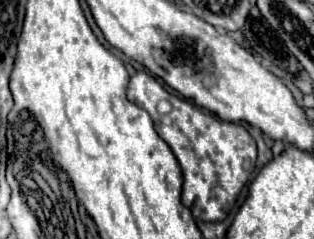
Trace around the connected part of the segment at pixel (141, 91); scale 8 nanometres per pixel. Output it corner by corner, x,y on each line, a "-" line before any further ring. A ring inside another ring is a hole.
136,72
130,78
128,100
146,110
154,122
158,136
170,146
178,158
184,174
182,200
192,210
192,216
202,222
220,222
234,206
240,190
250,180
252,166
256,164
256,142
242,124
224,122
214,114
206,114
196,104
170,94
162,84
146,74
-
168,100
172,104
170,114
158,112
158,102

